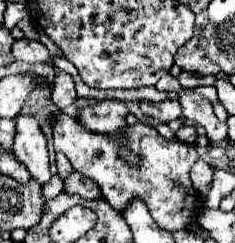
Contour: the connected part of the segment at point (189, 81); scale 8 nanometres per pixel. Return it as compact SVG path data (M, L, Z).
M183 72L183 76L179 76L179 82L183 88L193 88L193 86L211 86L215 82L215 76L195 76L189 72Z

